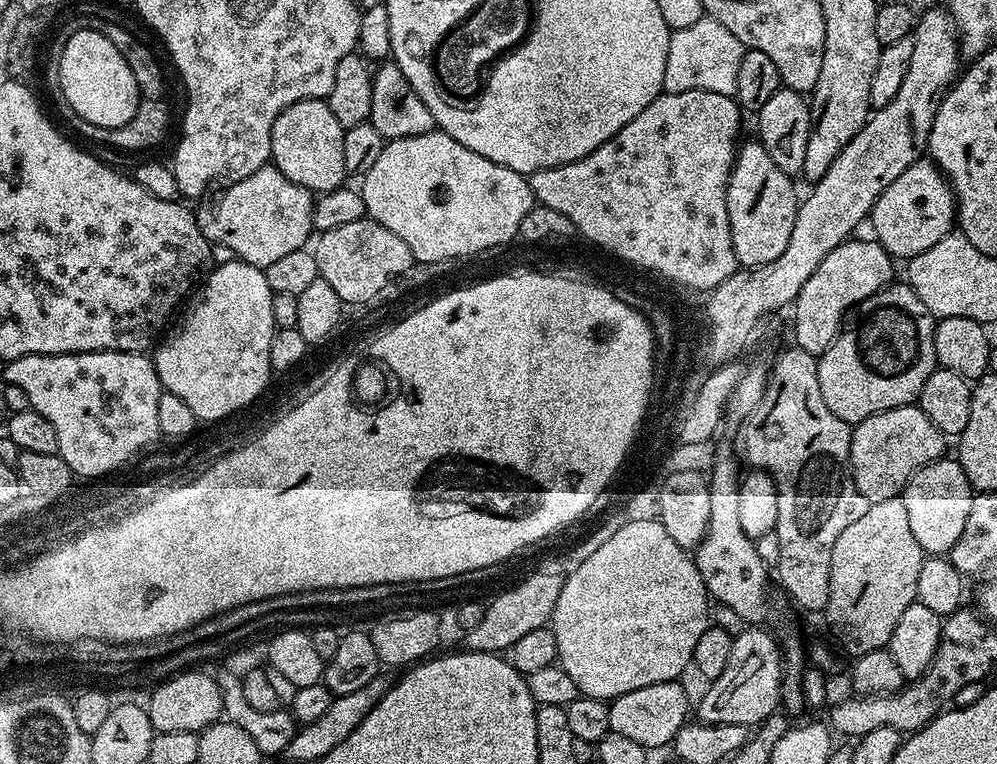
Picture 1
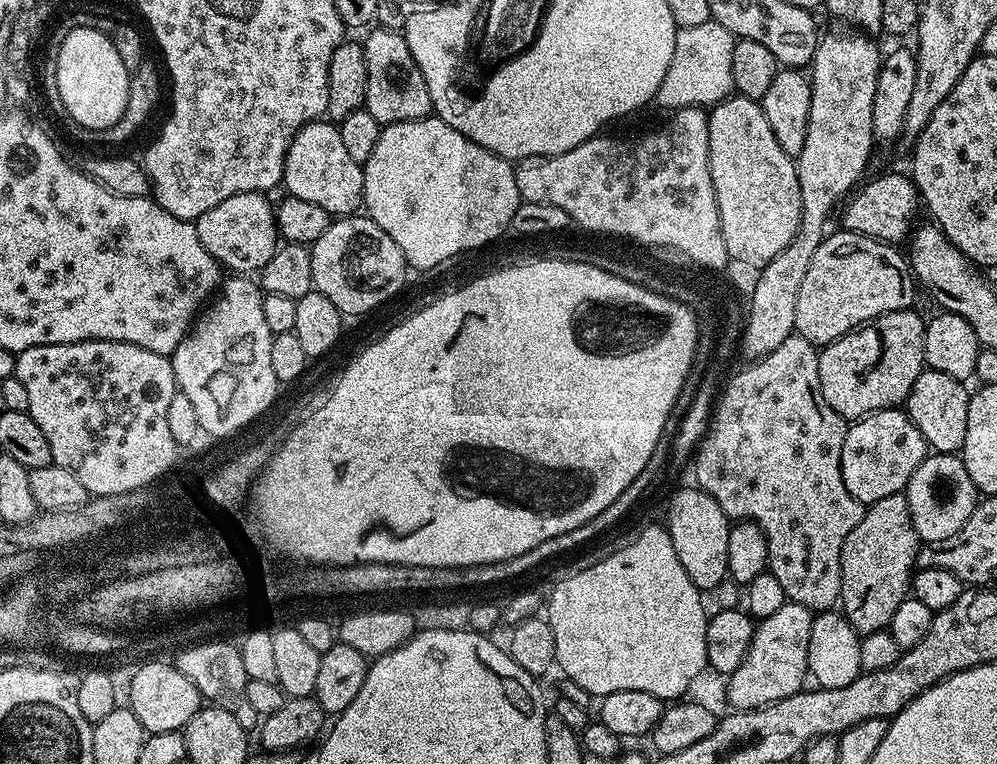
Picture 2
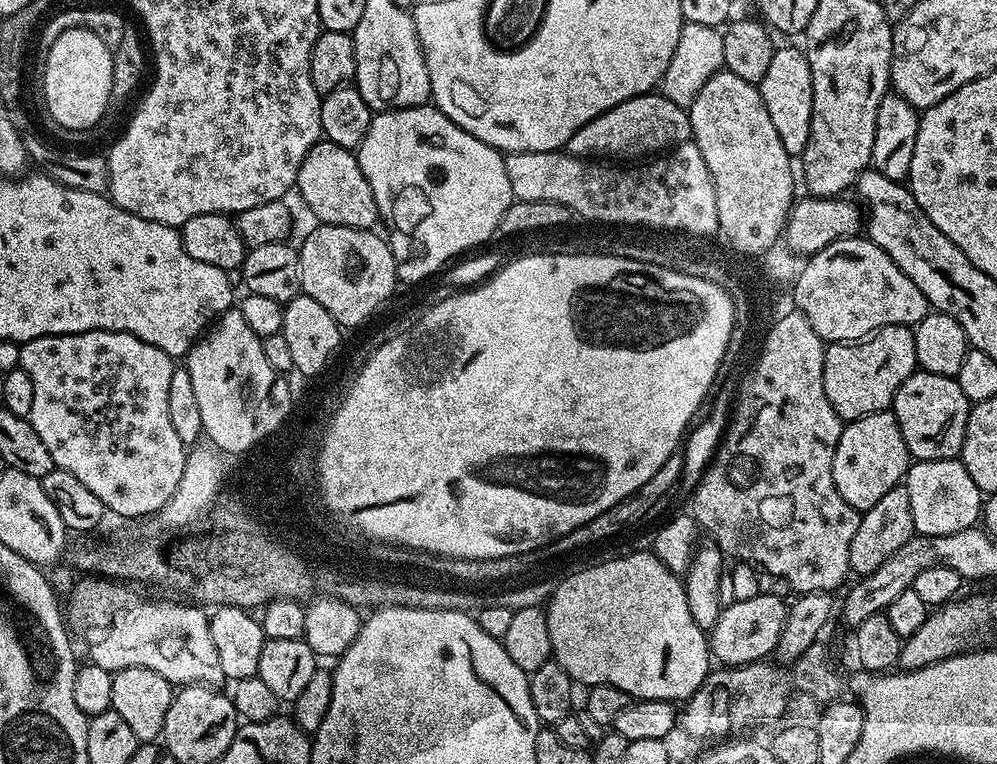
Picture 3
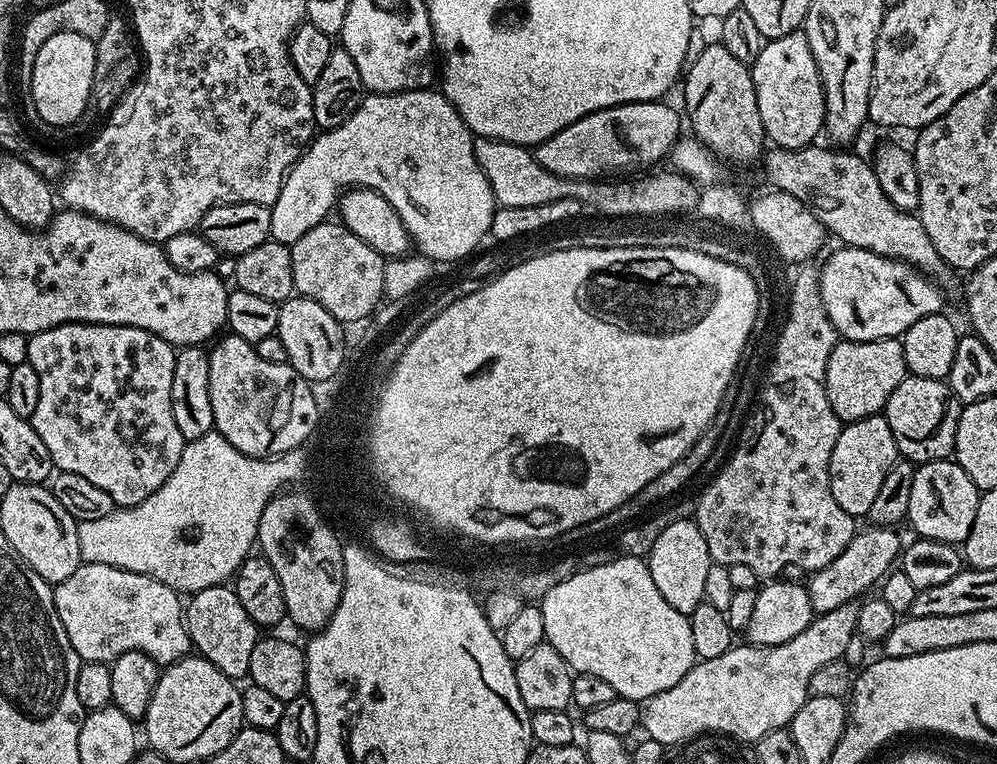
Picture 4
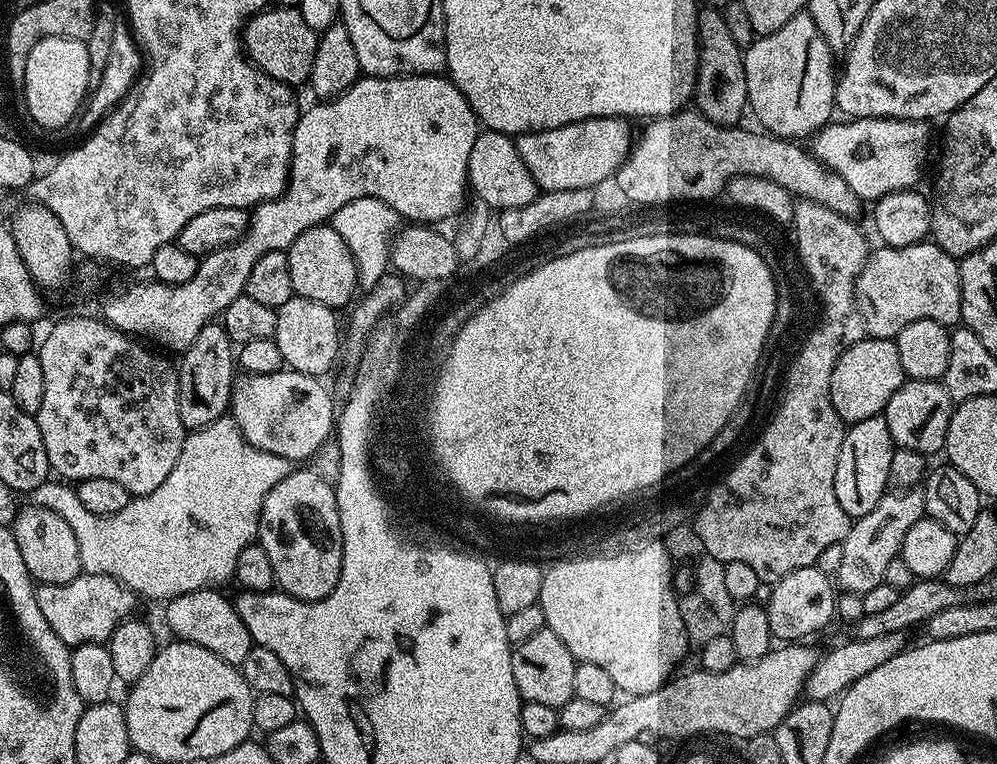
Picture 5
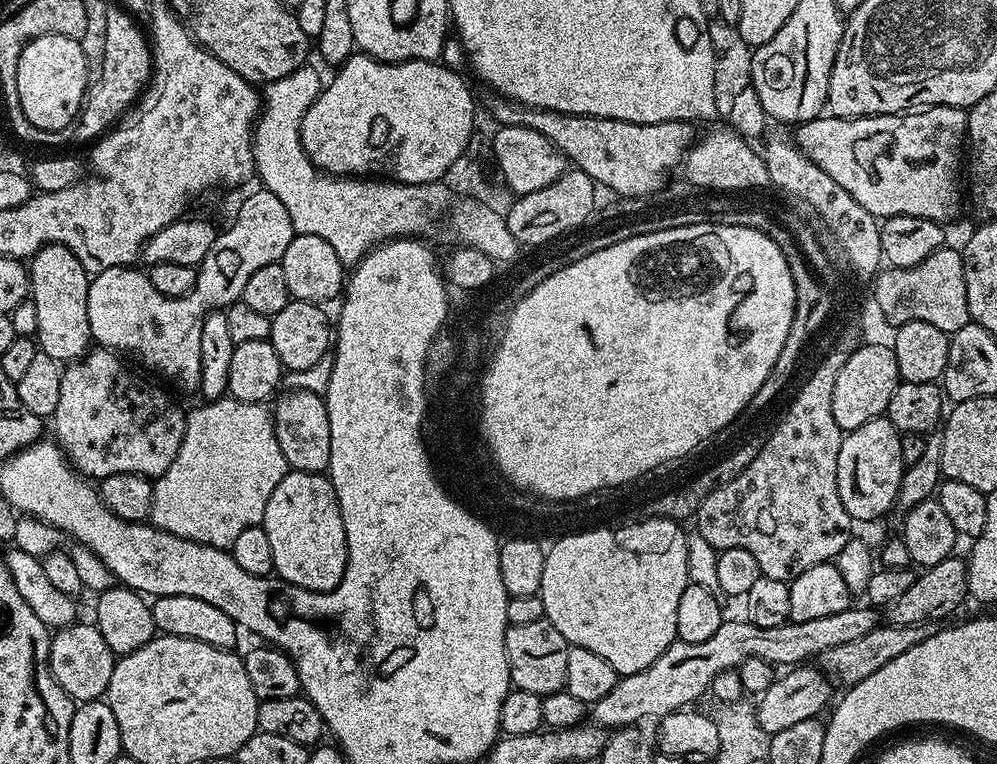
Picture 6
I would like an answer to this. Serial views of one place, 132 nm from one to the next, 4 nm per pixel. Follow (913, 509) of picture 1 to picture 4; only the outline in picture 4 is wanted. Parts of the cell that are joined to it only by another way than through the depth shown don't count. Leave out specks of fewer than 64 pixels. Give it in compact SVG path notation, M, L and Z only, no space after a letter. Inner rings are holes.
M955 459L926 462L917 467L914 482L910 486L907 523L912 523L917 537L963 545L970 534L970 526L974 526L981 495L981 489L976 488L974 482L970 482L970 474L966 474L966 470L962 470L962 466Z

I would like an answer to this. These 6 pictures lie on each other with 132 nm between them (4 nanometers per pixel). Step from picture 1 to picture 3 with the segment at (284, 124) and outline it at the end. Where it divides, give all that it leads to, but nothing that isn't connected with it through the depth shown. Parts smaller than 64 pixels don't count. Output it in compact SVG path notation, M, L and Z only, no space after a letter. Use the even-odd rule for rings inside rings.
M322 138L308 151L306 158L302 158L295 191L300 192L305 206L317 216L320 224L372 230L380 220L380 211L374 202L370 182L362 174L355 155L329 140Z

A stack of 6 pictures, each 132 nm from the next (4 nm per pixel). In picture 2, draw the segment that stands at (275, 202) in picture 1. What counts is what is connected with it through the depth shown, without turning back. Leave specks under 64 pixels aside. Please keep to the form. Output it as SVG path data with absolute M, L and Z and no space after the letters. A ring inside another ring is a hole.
M243 192L242 194L234 194L230 198L226 198L226 202L218 202L218 206L214 206L214 210L206 210L206 214L199 216L195 223L196 233L198 234L198 242L202 242L202 246L206 246L206 250L216 259L217 264L225 269L229 268L232 274L256 274L261 268L266 266L266 262L270 262L270 258L276 252L278 247L278 233L276 231L276 214L274 211L273 201L268 201L269 197L262 192Z

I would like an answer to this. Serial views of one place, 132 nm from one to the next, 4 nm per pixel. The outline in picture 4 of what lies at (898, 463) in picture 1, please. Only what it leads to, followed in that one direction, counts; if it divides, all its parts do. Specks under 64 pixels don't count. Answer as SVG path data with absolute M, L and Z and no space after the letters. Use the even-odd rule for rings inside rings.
M884 415L867 416L845 423L838 434L838 442L834 442L834 454L830 454L828 467L834 502L838 502L846 514L867 517L870 506L874 506L874 498L878 498L878 490L882 490L882 482L886 482L886 474L890 474L897 459L894 434L890 434Z

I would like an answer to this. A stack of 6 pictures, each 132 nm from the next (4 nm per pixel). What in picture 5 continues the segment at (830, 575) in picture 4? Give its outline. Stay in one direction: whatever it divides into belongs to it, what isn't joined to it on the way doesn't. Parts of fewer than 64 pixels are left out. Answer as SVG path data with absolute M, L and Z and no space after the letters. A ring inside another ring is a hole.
M919 487L885 492L878 506L874 506L870 514L859 517L846 534L844 543L839 545L840 561L836 564L836 576L834 572L835 583L845 592L861 594L883 584L886 565L899 557L906 530L910 530L914 522L925 519L925 516L924 493Z

